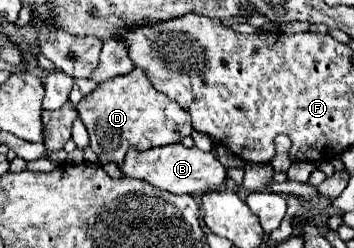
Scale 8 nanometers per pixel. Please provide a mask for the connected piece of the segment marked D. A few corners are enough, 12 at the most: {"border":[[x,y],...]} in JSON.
{"border":[[138,68],[76,104],[102,166],[176,144],[190,114]]}

